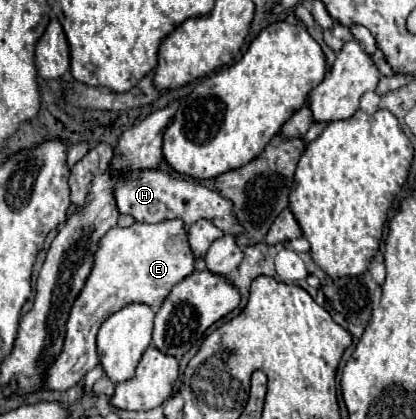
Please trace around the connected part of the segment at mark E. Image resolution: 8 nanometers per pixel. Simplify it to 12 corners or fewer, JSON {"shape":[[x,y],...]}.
{"shape":[[180,219],[114,227],[44,391],[98,365],[96,333],[128,303],[160,305],[194,271]]}

